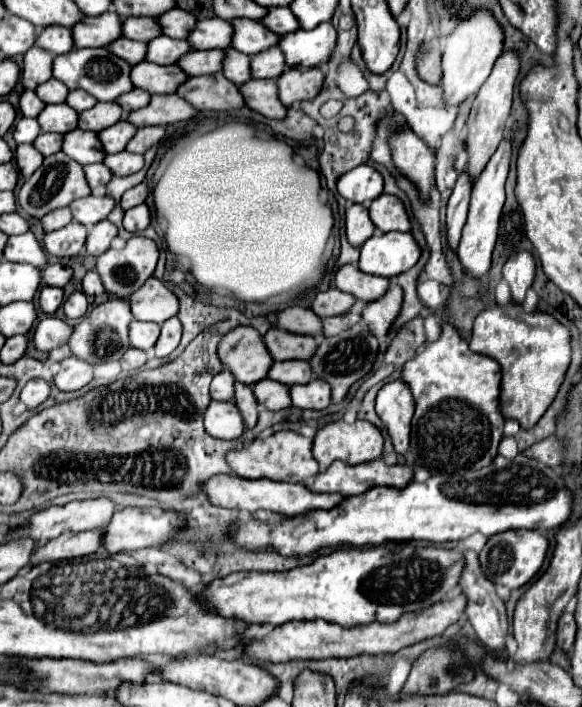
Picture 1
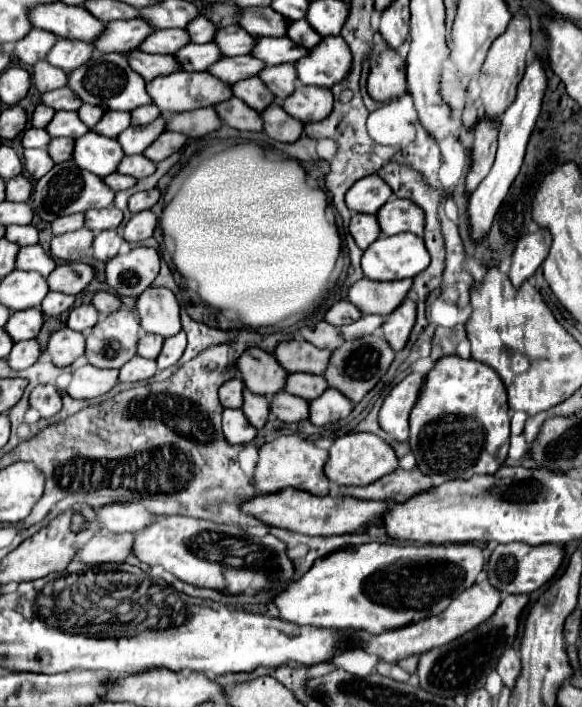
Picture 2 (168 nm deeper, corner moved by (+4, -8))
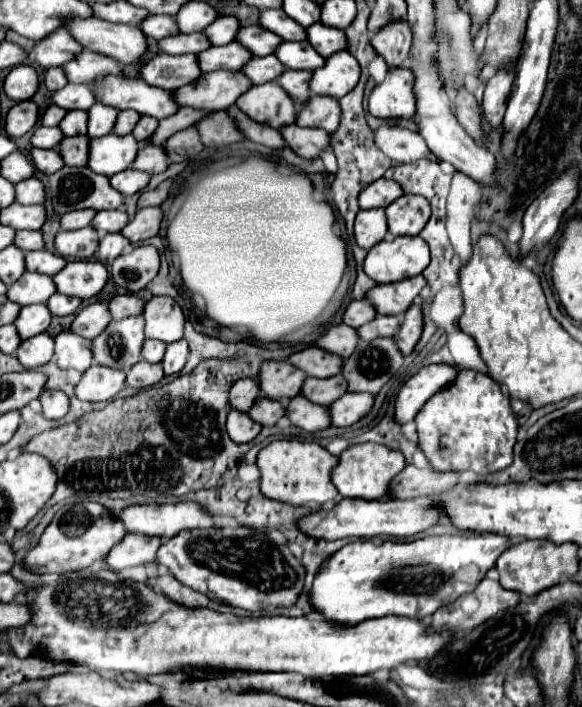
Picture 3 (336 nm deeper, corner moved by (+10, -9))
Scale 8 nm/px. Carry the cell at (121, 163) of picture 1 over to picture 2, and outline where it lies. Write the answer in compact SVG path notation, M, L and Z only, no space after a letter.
M138 154L138 156L124 156L122 164L118 164L116 172L132 176L132 178L146 178L156 170L156 164L152 160L148 160L146 156Z

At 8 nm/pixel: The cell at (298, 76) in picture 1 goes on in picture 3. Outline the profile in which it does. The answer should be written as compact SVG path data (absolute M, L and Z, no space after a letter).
M314 95L306 103L304 109L298 111L300 127L320 127L328 133L336 133L336 127L340 125L340 103L332 97L320 97Z

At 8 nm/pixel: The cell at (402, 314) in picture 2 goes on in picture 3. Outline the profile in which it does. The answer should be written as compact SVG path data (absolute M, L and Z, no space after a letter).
M416 299L414 305L404 313L404 321L402 321L402 327L398 331L398 335L394 337L394 341L398 343L400 351L404 355L410 355L422 335L422 329L424 329L424 317L422 317L422 301Z

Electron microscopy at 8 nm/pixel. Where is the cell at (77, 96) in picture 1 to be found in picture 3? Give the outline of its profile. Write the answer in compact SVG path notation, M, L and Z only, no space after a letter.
M96 103L94 107L90 107L90 111L88 111L88 115L90 115L88 135L90 137L102 137L102 135L112 133L112 127L116 125L118 113L120 113L120 109L108 107L104 103Z

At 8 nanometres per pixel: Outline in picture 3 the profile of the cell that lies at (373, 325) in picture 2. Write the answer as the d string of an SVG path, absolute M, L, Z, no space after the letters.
M378 315L374 321L362 325L358 329L358 335L362 341L372 341L378 337L394 337L402 321L404 321L404 315L392 315L392 317Z

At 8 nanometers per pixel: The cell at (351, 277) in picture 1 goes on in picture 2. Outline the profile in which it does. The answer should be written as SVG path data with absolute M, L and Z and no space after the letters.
M362 278L350 286L348 300L354 306L358 306L362 314L386 316L404 300L410 286L412 286L410 278L398 282L374 282Z

